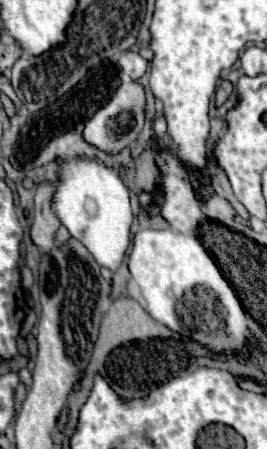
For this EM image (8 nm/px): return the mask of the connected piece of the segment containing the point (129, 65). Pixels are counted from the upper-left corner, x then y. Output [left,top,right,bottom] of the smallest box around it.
[119,52,147,80]

